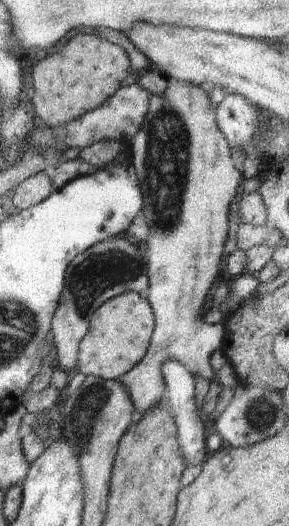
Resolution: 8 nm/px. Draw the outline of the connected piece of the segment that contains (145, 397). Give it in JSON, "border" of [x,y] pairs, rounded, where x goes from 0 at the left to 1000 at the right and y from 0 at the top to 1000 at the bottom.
{"border":[[[585,150],[581,163],[574,171],[557,181],[519,181],[516,186],[516,207],[491,230],[481,251],[471,253],[453,264],[439,266],[439,279],[450,287],[450,302],[460,308],[460,317],[467,319],[467,329],[474,335],[474,344],[491,367],[491,399],[484,407],[502,411],[505,422],[519,433],[519,449],[512,449],[512,464],[505,464],[505,490],[512,496],[512,563],[509,572],[526,584],[536,601],[536,622],[516,650],[512,665],[505,673],[491,679],[491,684],[450,702],[429,715],[412,719],[422,734],[436,740],[436,745],[453,757],[457,768],[474,776],[491,789],[522,774],[543,766],[574,768],[574,760],[561,760],[567,753],[567,717],[561,711],[564,692],[571,684],[609,683],[616,688],[637,692],[644,703],[657,705],[664,719],[671,719],[671,764],[678,762],[678,732],[675,717],[699,715],[699,719],[740,722],[747,719],[744,703],[727,698],[723,681],[727,675],[754,665],[768,658],[768,648],[775,646],[775,622],[779,614],[761,610],[744,616],[720,616],[702,610],[699,589],[713,587],[706,582],[713,567],[720,567],[720,551],[747,529],[754,517],[754,506],[768,498],[772,487],[772,468],[785,456],[785,441],[792,433],[789,411],[792,411],[792,390],[817,376],[827,375],[834,367],[837,348],[848,342],[841,331],[810,317],[803,308],[803,289],[792,274],[785,272],[782,260],[772,251],[754,243],[744,205],[730,198],[723,188],[723,171],[713,167],[675,162],[654,156],[619,154],[609,150]]]}

